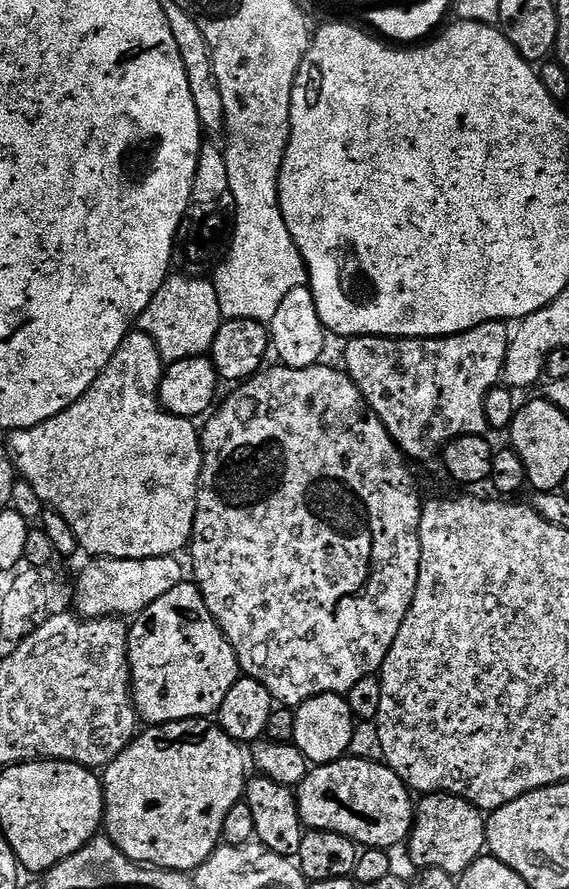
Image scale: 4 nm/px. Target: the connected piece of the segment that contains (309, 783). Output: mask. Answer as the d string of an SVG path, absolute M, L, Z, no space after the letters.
M345 758L313 767L298 785L300 819L309 829L337 832L368 850L393 850L412 835L413 793L383 762Z

